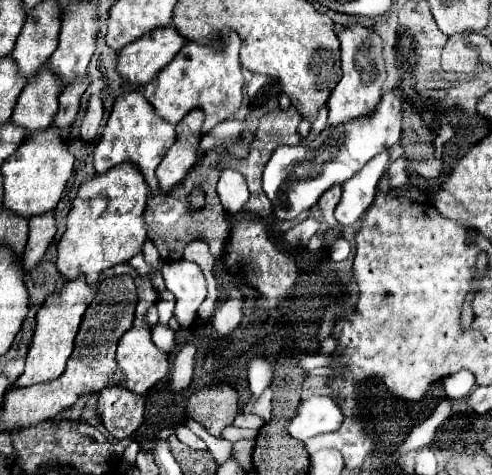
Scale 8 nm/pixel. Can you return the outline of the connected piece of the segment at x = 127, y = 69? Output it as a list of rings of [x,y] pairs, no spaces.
[[[173,25],[157,27],[155,31],[121,49],[117,71],[135,85],[149,83],[185,45],[185,39]]]

